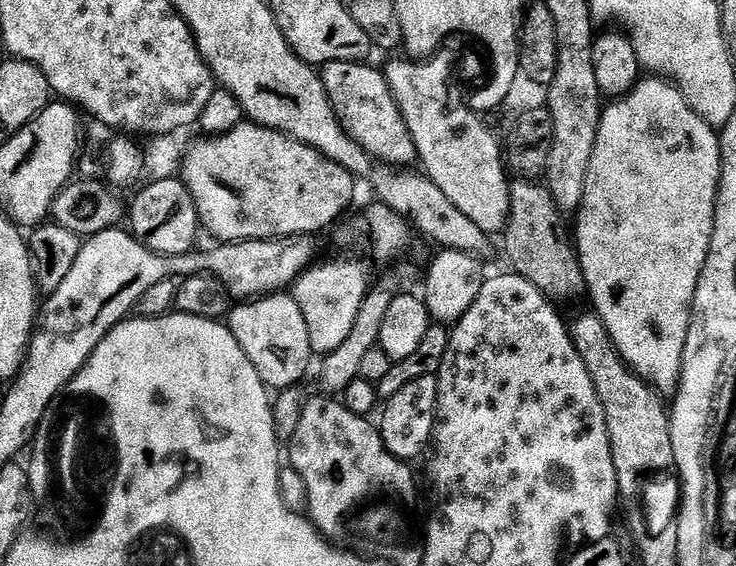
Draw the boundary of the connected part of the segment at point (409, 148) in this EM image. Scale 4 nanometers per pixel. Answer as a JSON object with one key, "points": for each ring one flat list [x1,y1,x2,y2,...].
{"points":[[330,62,323,65,322,79,324,89,332,103,332,109,336,111,336,116,340,119,340,125,344,128,347,136,359,146,369,157,385,160,388,164,408,164,411,160,417,159,416,147,412,141,410,130,402,118,400,108,392,96,392,91,388,85,387,75,376,68,371,68,368,62]]}

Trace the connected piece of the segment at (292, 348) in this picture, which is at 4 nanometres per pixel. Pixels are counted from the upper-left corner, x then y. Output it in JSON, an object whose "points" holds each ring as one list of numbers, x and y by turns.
{"points":[[273,294,237,303,229,311,226,323,265,386,283,390,301,383,299,380,303,378,308,363,314,360,314,353,310,334,306,334,306,318,302,318,302,310,298,310,291,295]]}

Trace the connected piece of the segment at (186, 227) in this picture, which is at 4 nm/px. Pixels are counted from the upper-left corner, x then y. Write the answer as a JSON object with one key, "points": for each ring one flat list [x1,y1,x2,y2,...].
{"points":[[183,179,156,181,147,183,145,187,137,194,132,208,130,204,131,235,160,256,183,256,184,253,193,251,196,231,199,233,202,225,196,215,194,198]]}

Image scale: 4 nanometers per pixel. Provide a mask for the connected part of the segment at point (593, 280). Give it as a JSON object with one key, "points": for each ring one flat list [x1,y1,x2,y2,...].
{"points":[[644,78,637,83,636,87,626,96,622,96,611,101,612,104,603,109,600,117,600,125,598,126,598,138,594,142,594,154,590,158,590,170,588,171,588,177,586,178,586,190,584,191,584,197,580,203,578,209,578,215,575,217,576,228,574,224,574,243,576,250,580,254,580,265,584,271,584,277,588,283,588,296,590,297,590,304,594,307,595,315,599,316,600,321,606,326,606,330,610,334,610,338,614,342,616,349,620,351,620,356,624,359,625,364,644,380,647,384,652,385,657,392,661,394,675,393,680,386,680,371,682,370,682,354,684,353,684,347,686,346,686,334,688,333,688,327,692,321,692,303,696,297,696,287,698,286,698,278,702,274,702,270,706,266,706,258,708,257,708,251,710,250,710,242,712,241,712,231,716,228,716,194,720,190,720,137,717,129,710,127,702,118,698,118,698,114,694,114,694,110,686,102,684,95,680,93,679,88,675,84,663,79,663,78]]}

